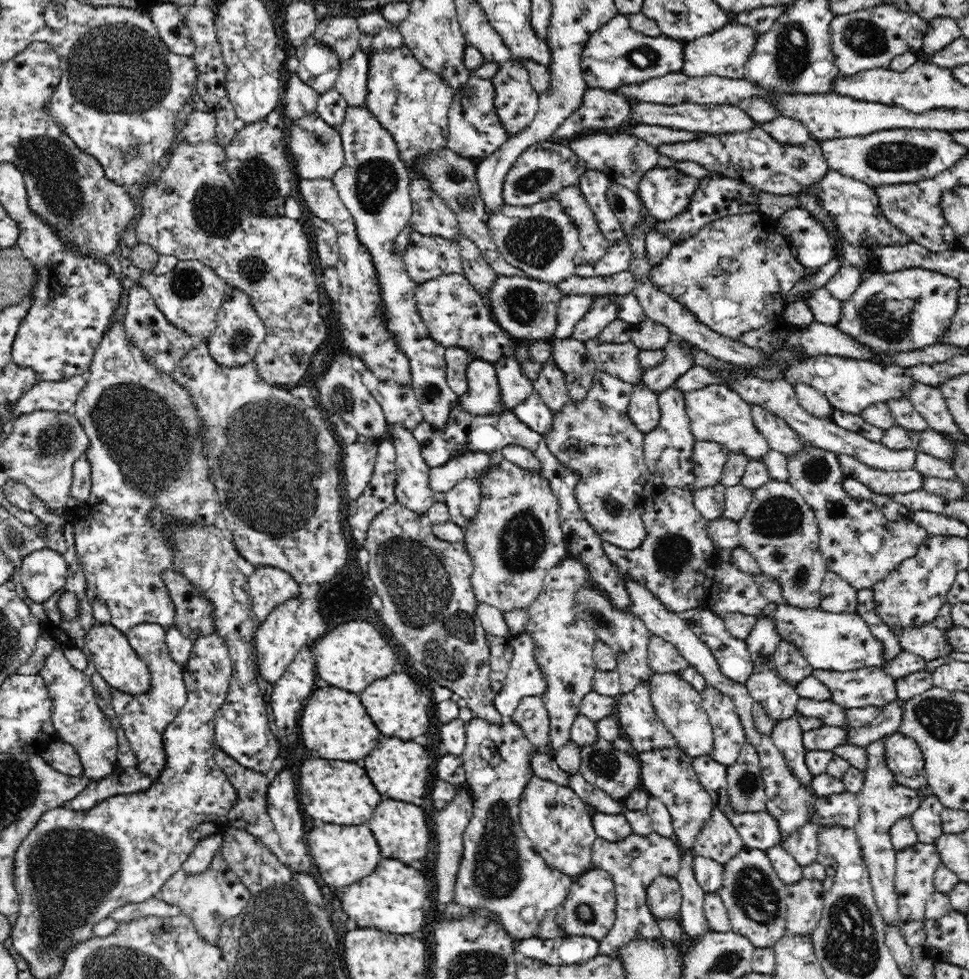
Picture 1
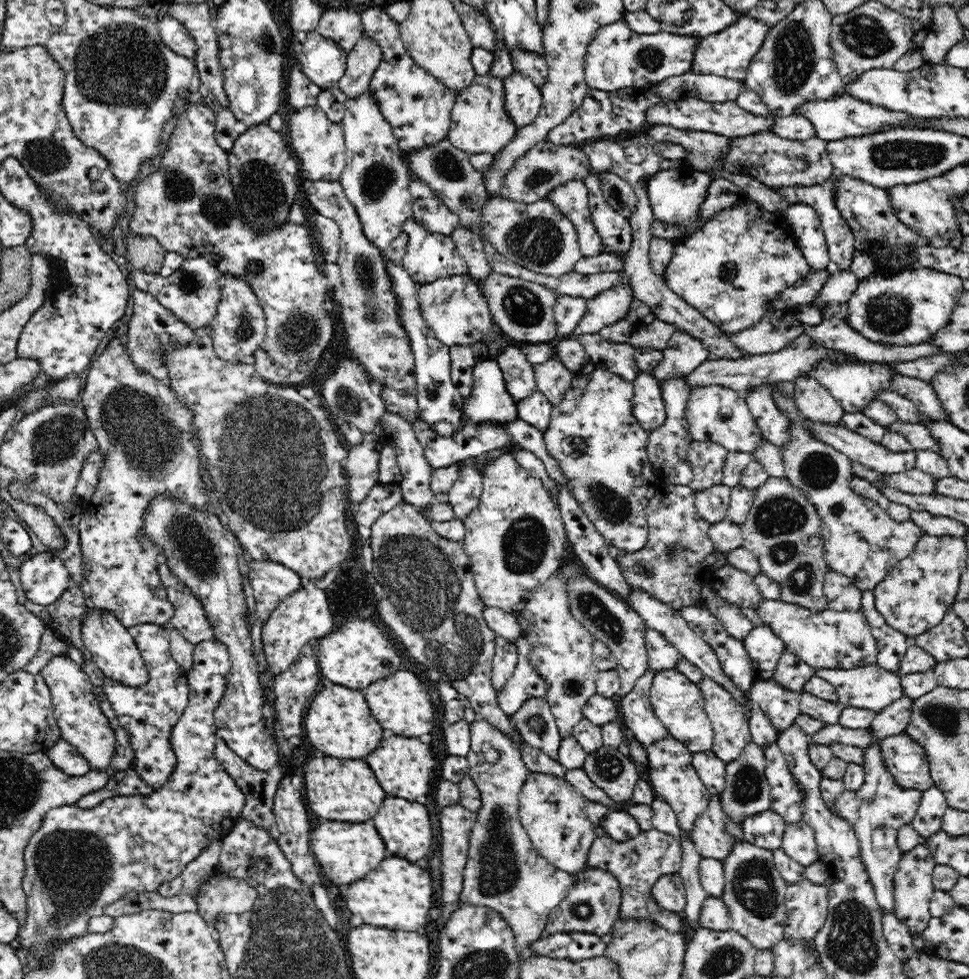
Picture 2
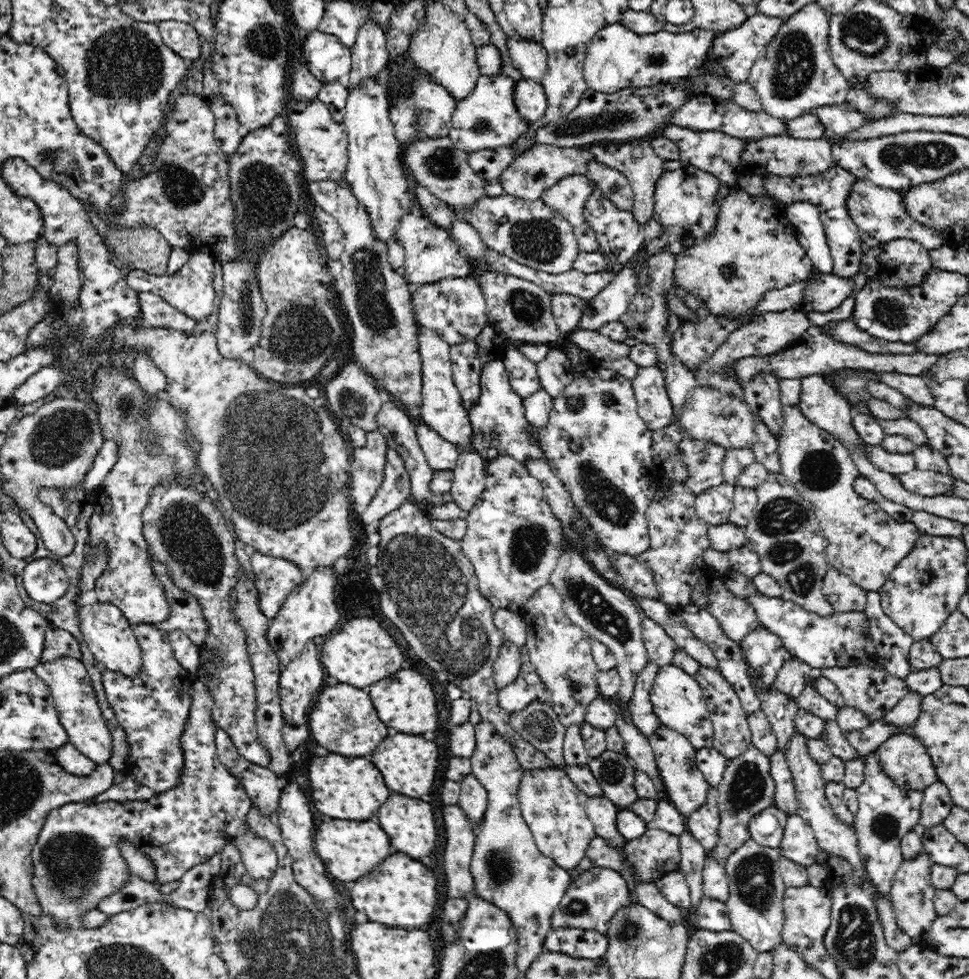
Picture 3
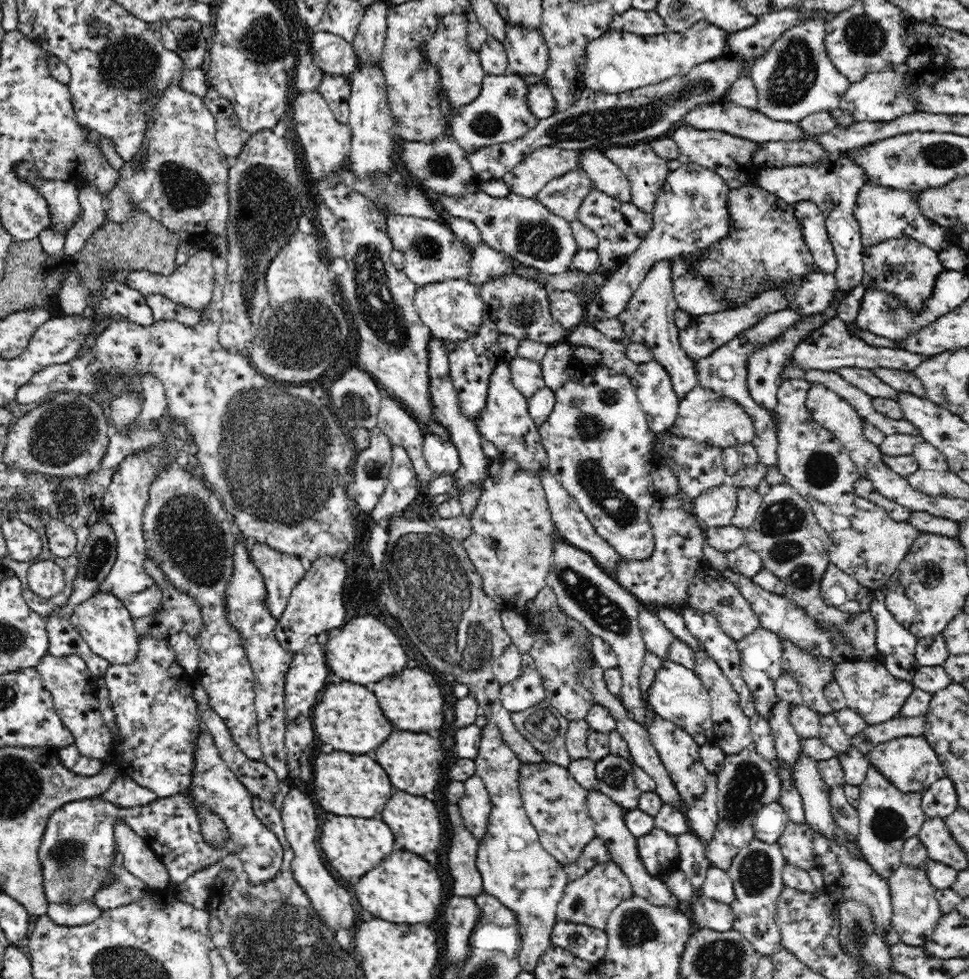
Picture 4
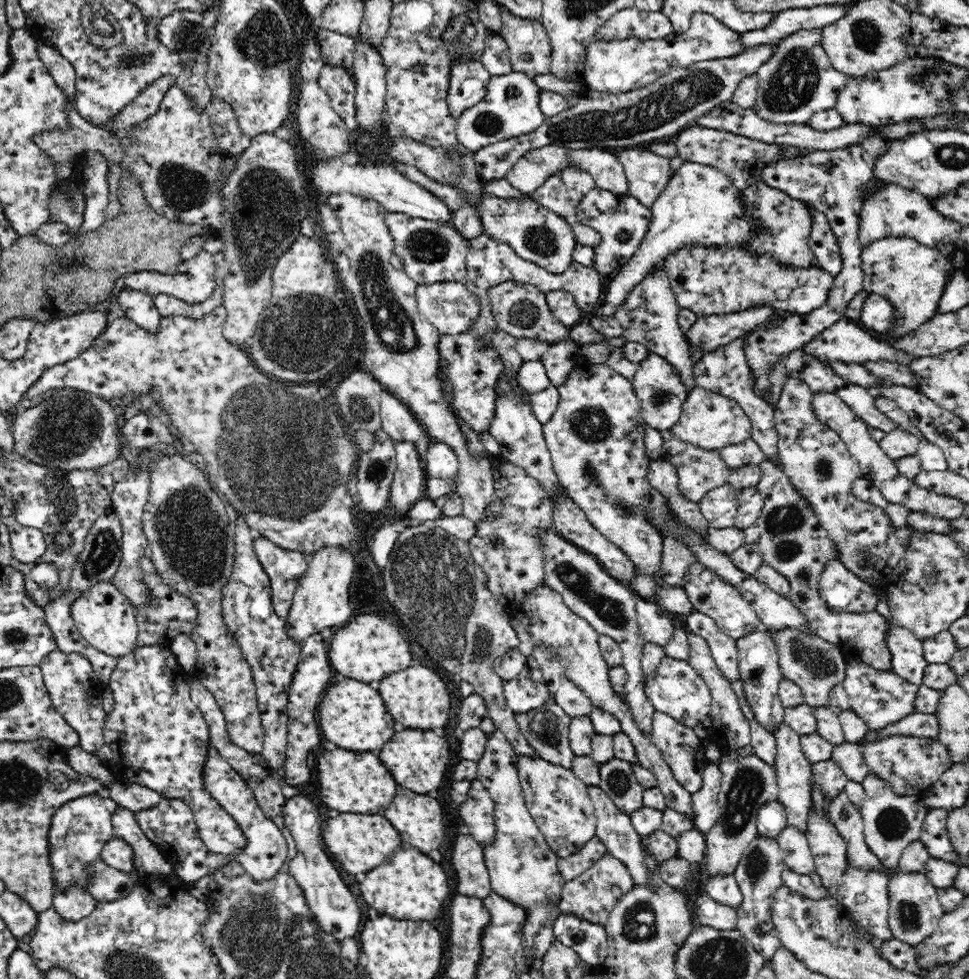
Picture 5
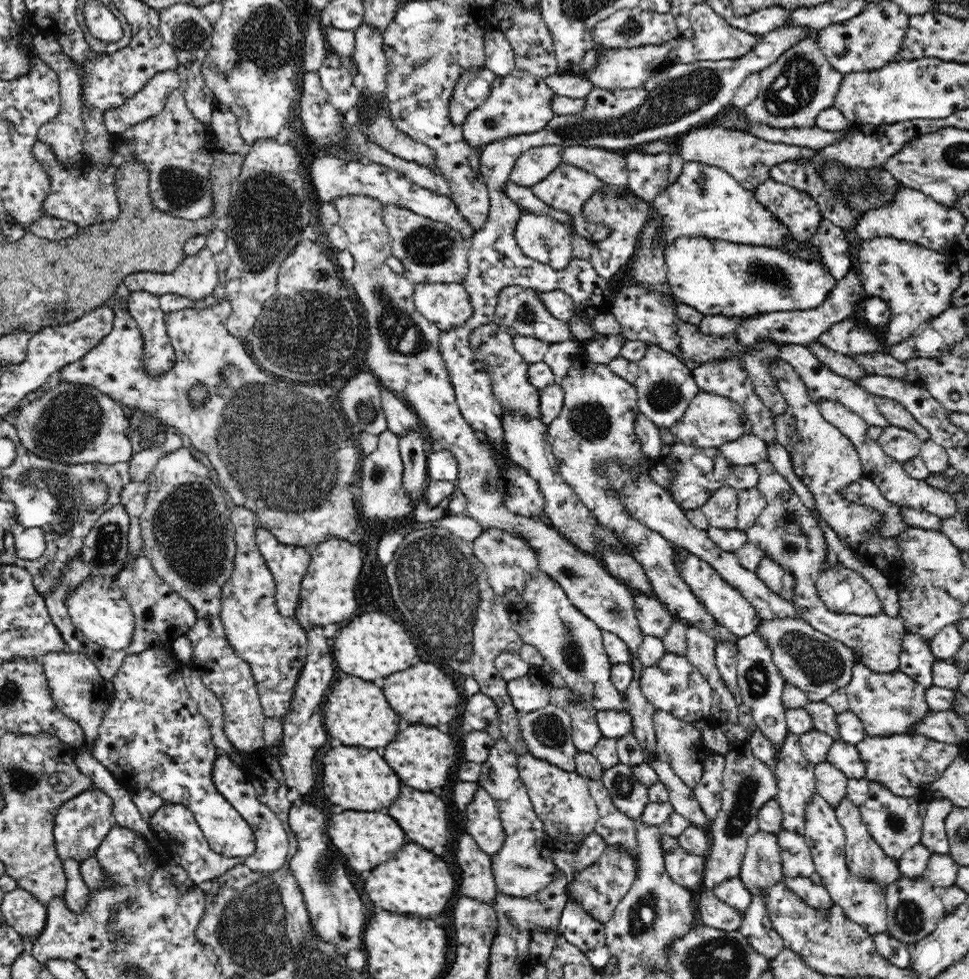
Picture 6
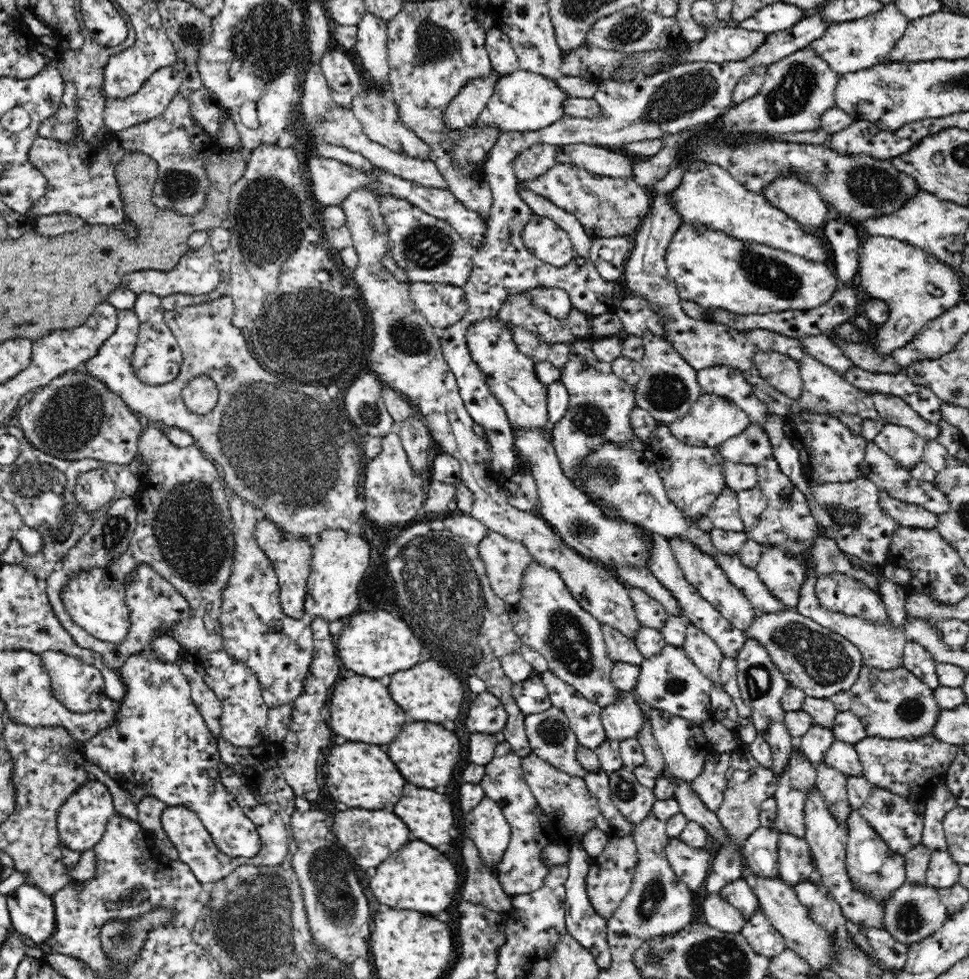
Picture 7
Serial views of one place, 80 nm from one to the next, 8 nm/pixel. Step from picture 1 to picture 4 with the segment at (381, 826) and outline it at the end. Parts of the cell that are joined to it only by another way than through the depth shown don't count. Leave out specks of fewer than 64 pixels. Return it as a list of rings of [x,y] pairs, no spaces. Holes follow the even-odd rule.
[[[396,790],[389,802],[385,804],[379,817],[389,825],[394,833],[396,849],[407,850],[422,856],[428,852],[434,852],[440,844],[442,824],[440,824],[438,808],[426,797]]]

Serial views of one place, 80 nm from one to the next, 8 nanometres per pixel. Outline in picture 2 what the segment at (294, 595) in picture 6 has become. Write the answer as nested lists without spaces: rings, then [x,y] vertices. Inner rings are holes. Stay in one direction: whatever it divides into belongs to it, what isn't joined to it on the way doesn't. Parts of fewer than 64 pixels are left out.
[[[251,560],[249,579],[256,603],[257,618],[264,622],[292,592],[301,587],[301,577],[292,568],[274,560]]]

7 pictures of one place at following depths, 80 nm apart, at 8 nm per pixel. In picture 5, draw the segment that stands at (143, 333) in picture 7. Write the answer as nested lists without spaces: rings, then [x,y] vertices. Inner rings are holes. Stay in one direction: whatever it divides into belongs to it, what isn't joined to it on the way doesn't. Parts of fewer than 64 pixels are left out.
[[[126,286],[116,296],[118,307],[126,317],[152,335],[160,332],[161,314],[158,313],[154,298],[144,291],[128,289]]]

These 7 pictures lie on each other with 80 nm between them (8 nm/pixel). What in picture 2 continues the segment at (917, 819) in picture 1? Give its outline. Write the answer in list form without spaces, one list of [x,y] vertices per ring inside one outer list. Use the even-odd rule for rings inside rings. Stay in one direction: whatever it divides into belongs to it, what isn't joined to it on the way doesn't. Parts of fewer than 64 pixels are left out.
[[[932,786],[929,790],[922,791],[921,804],[910,823],[915,831],[926,840],[941,830],[941,822],[948,807],[944,792]]]

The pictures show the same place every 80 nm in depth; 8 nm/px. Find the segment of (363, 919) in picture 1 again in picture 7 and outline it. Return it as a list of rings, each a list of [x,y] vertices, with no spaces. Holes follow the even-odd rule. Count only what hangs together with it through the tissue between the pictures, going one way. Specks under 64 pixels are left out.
[[[413,839],[408,841],[400,850],[390,855],[370,879],[369,886],[379,904],[389,908],[417,909],[418,912],[438,915],[454,902],[456,892],[460,890],[458,874],[454,864],[440,854],[440,849],[426,844],[426,841]]]

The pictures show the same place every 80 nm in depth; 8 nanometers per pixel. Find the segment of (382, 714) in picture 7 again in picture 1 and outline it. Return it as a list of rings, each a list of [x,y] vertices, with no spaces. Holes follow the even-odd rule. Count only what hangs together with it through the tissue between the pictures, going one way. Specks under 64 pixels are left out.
[[[328,685],[326,688],[316,688],[305,705],[299,734],[305,748],[312,752],[310,758],[322,756],[326,760],[362,762],[362,758],[368,756],[382,738],[356,693]]]

